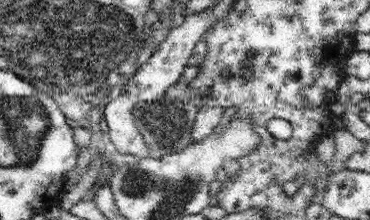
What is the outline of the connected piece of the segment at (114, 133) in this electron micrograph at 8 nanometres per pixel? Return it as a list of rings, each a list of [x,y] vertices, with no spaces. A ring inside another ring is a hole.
[[[122,92],[118,99],[107,104],[103,112],[104,120],[109,126],[106,139],[112,151],[145,159],[148,158],[149,151],[143,136],[137,129],[132,114],[133,108],[134,98],[130,98],[127,92]]]

